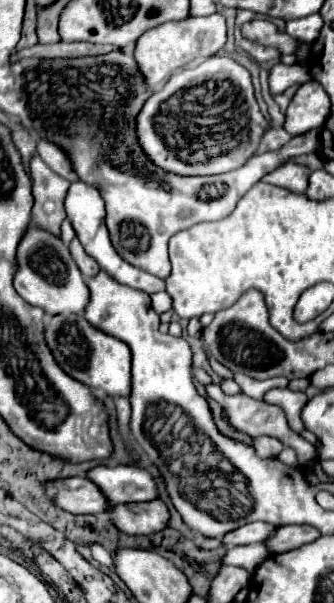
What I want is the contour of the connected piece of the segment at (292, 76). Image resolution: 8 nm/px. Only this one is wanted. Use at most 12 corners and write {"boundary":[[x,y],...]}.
{"boundary":[[276,64],[269,74],[272,94],[312,80],[309,66]]}

